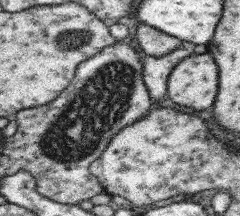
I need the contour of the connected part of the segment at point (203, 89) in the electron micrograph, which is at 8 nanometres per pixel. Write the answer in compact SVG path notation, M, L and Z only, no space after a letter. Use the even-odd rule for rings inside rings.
M208 52L192 54L171 71L169 99L181 107L188 107L188 111L205 111L215 104L218 75L218 67Z

